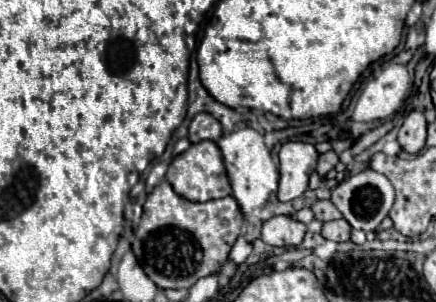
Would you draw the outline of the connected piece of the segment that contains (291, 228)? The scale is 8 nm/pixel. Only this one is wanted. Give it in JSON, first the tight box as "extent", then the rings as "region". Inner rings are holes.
{"extent":[262,215,306,247],"region":[[[278,215],[262,225],[262,241],[274,247],[298,247],[306,235],[306,225],[294,217]]]}

